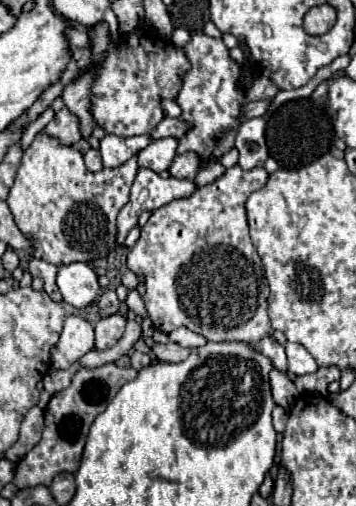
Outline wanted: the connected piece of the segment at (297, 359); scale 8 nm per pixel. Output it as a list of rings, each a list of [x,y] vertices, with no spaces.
[[[286,343],[286,355],[288,355],[288,371],[294,375],[306,375],[314,373],[318,369],[316,361],[308,351],[304,351],[302,345],[298,343]]]

